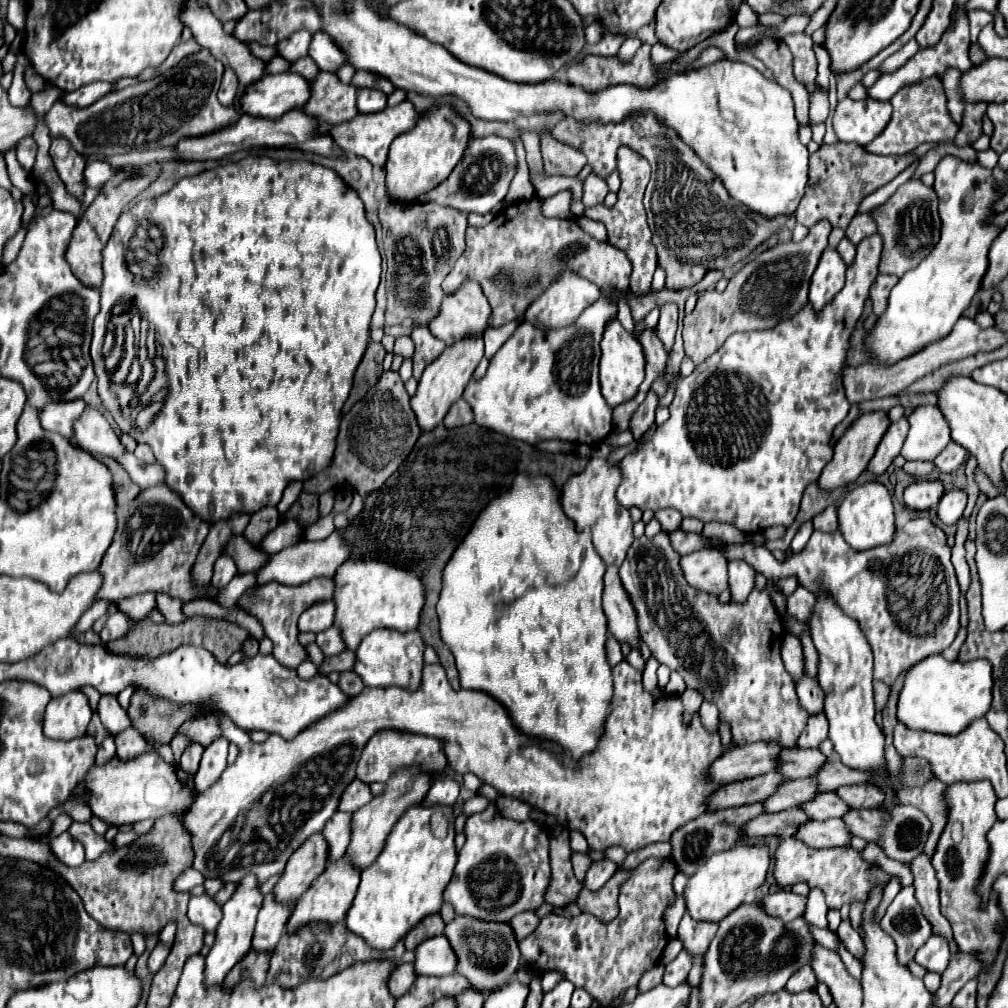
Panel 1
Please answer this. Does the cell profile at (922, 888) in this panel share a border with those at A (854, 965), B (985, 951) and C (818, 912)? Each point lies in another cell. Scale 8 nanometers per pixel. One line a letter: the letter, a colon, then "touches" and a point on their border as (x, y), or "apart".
A: apart
B: touches (938, 896)
C: apart

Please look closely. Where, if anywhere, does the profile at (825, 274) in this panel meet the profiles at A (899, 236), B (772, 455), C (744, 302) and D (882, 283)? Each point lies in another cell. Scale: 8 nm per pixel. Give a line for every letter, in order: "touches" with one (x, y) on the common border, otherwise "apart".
A: apart
B: touches (833, 298)
C: touches (813, 274)
D: apart

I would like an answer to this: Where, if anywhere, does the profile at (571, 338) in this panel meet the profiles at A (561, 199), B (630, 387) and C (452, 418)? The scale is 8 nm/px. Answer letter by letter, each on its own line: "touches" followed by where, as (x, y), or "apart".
A: apart
B: touches (598, 365)
C: touches (470, 406)

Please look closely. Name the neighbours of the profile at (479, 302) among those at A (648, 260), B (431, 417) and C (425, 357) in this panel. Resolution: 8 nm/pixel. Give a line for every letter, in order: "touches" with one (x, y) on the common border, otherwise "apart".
A: apart
B: touches (464, 340)
C: touches (436, 337)

